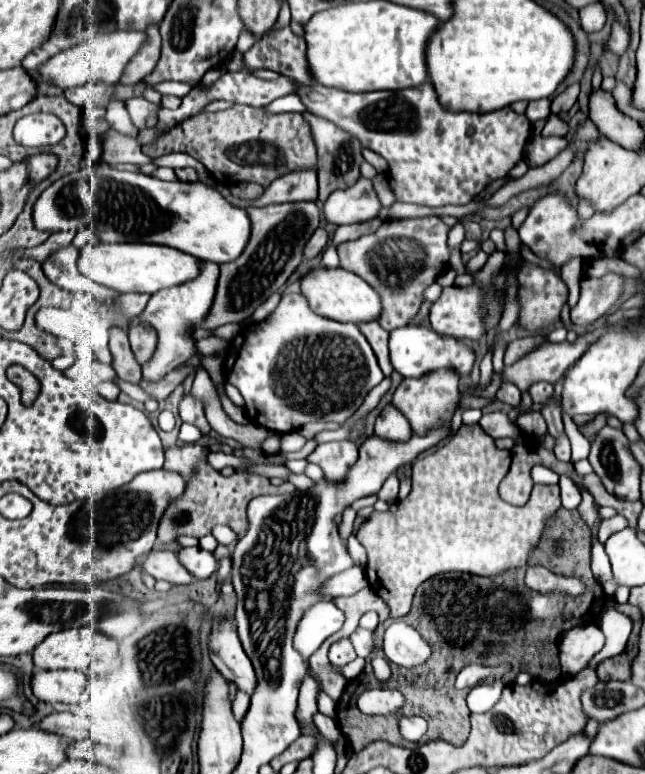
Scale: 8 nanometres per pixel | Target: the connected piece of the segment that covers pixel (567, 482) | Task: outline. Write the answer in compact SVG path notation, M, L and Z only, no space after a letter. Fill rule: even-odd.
M560 476L560 490L562 490L562 506L568 510L576 510L582 502L582 496L570 476Z

